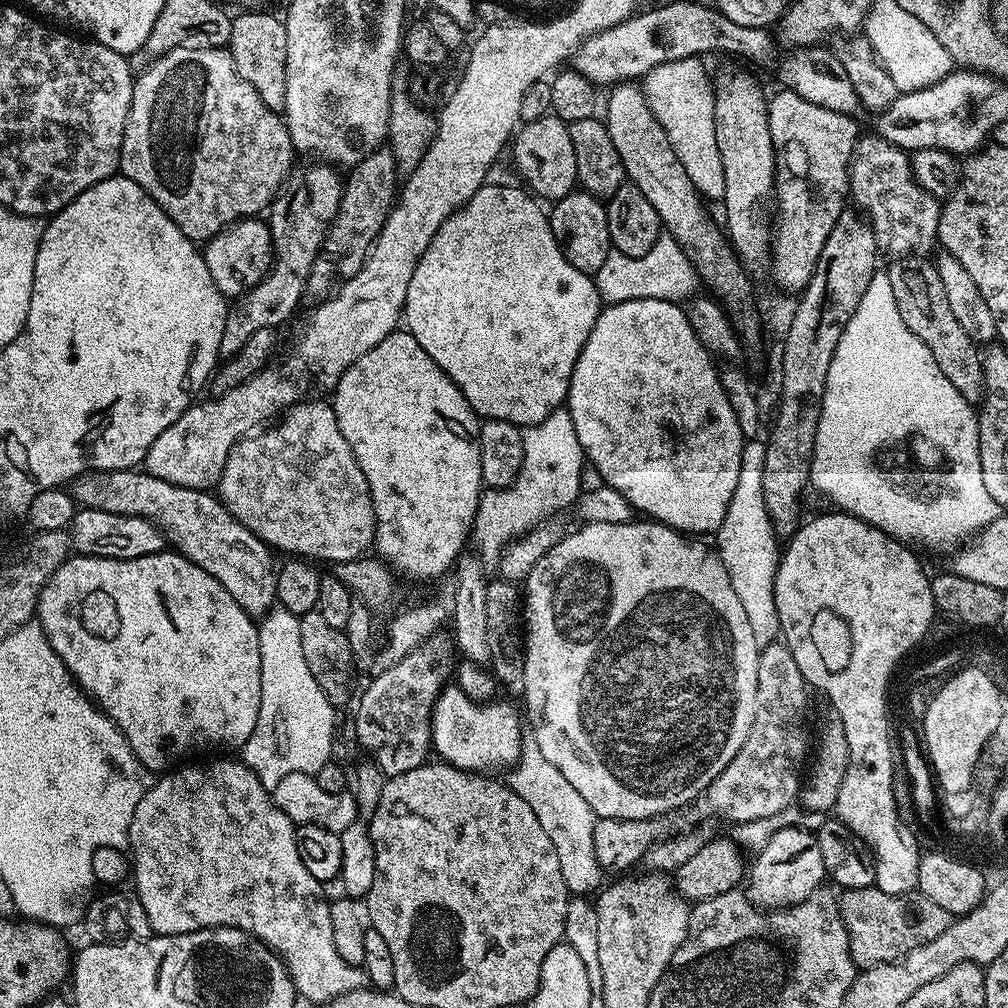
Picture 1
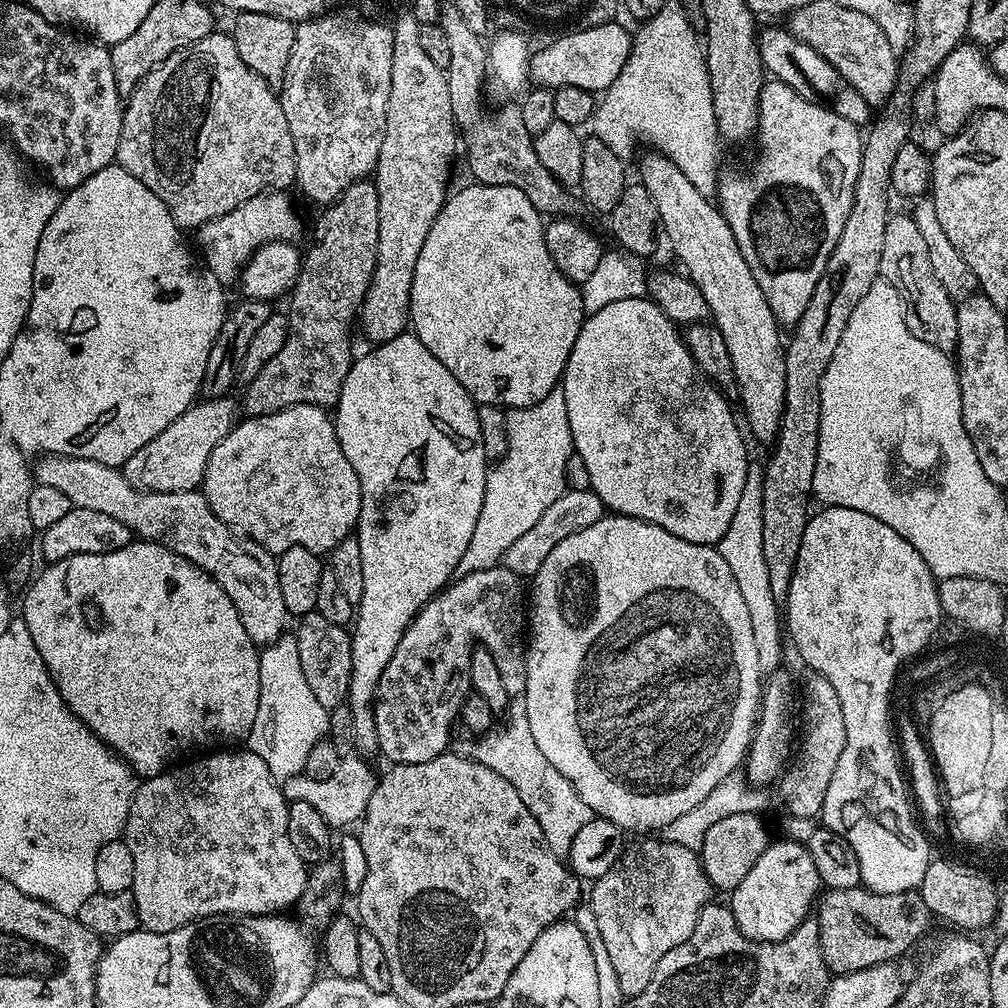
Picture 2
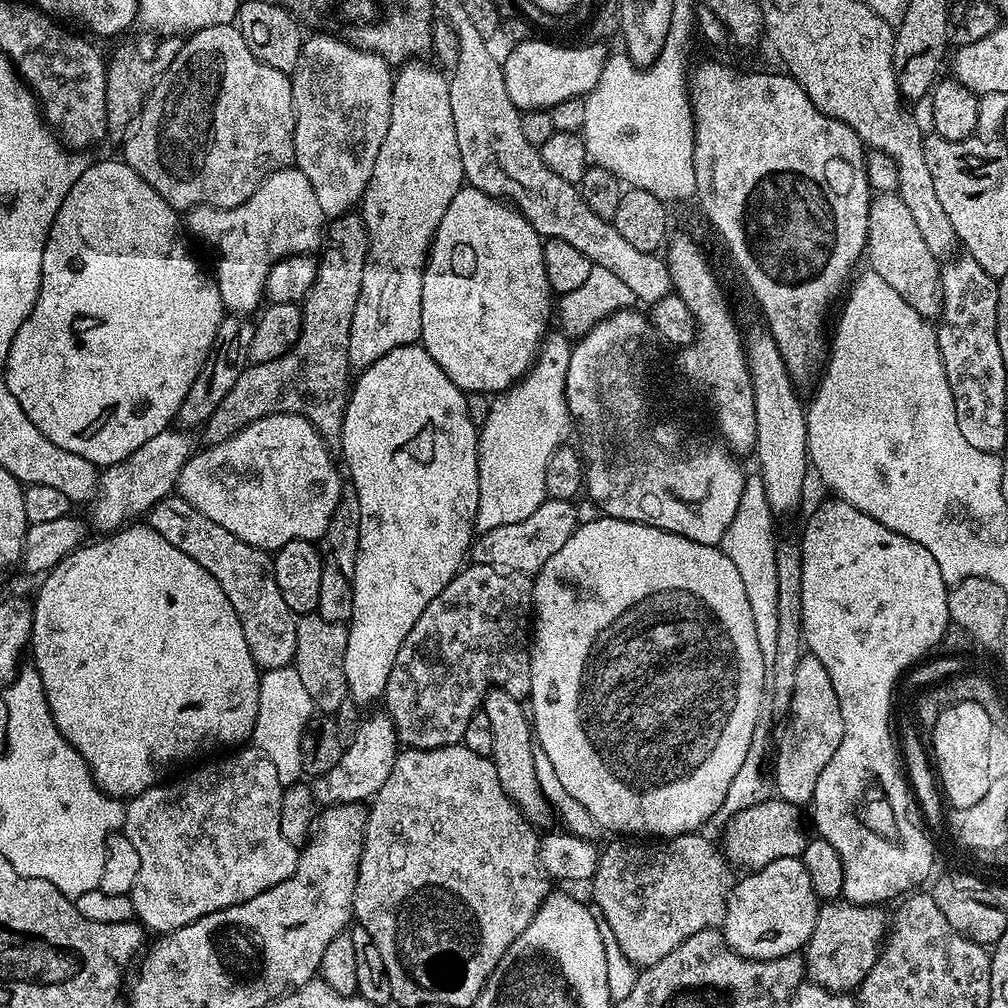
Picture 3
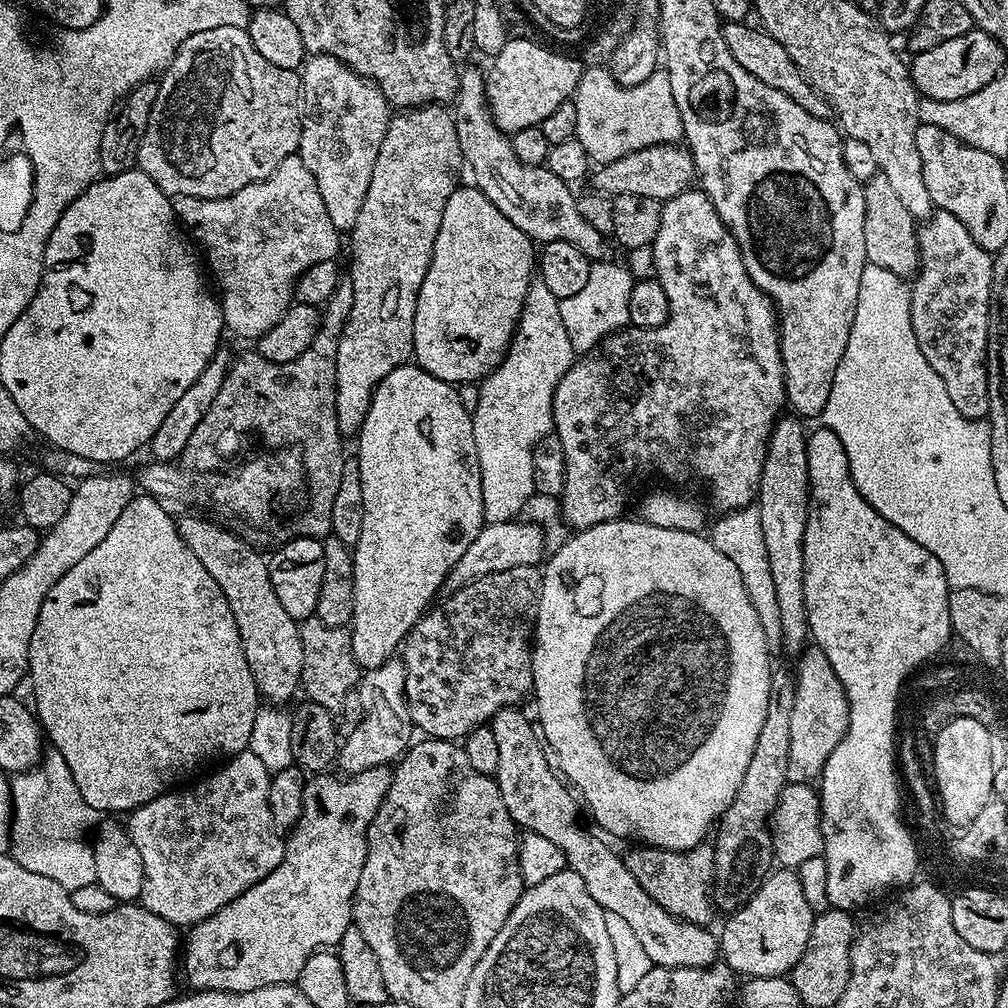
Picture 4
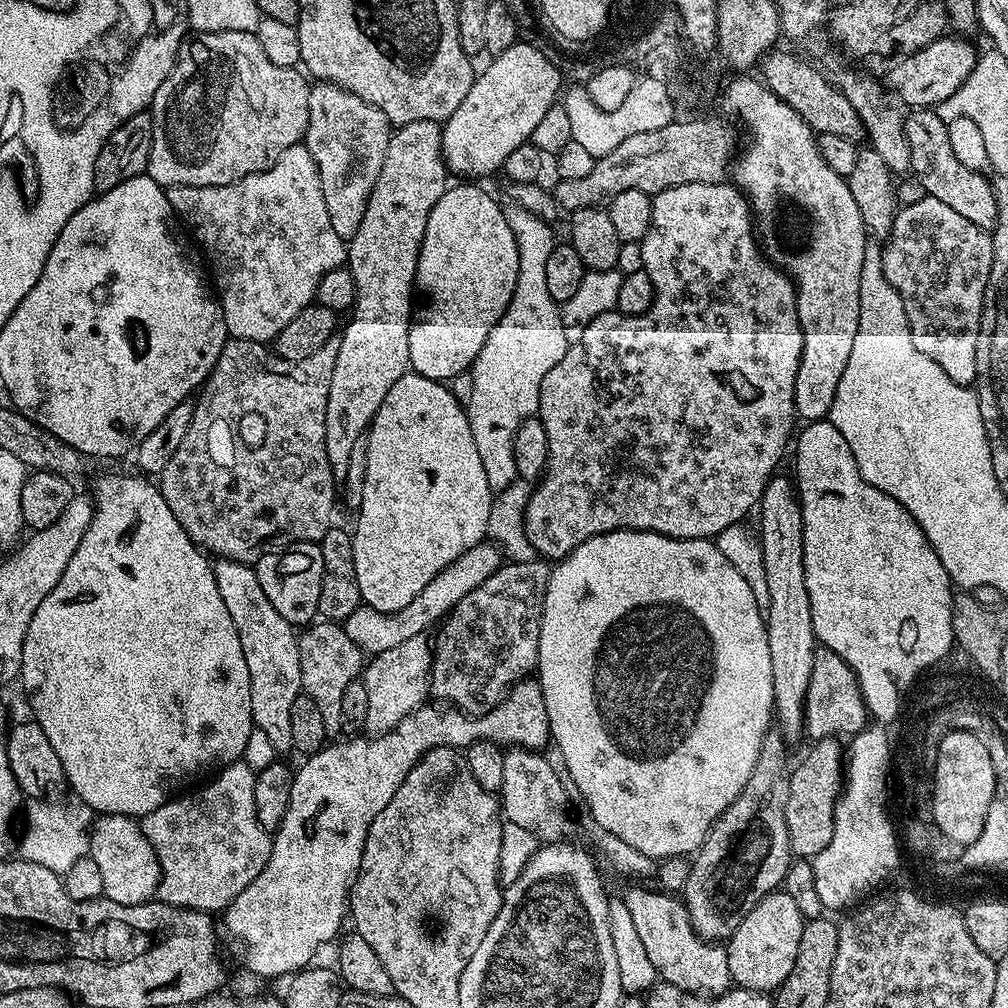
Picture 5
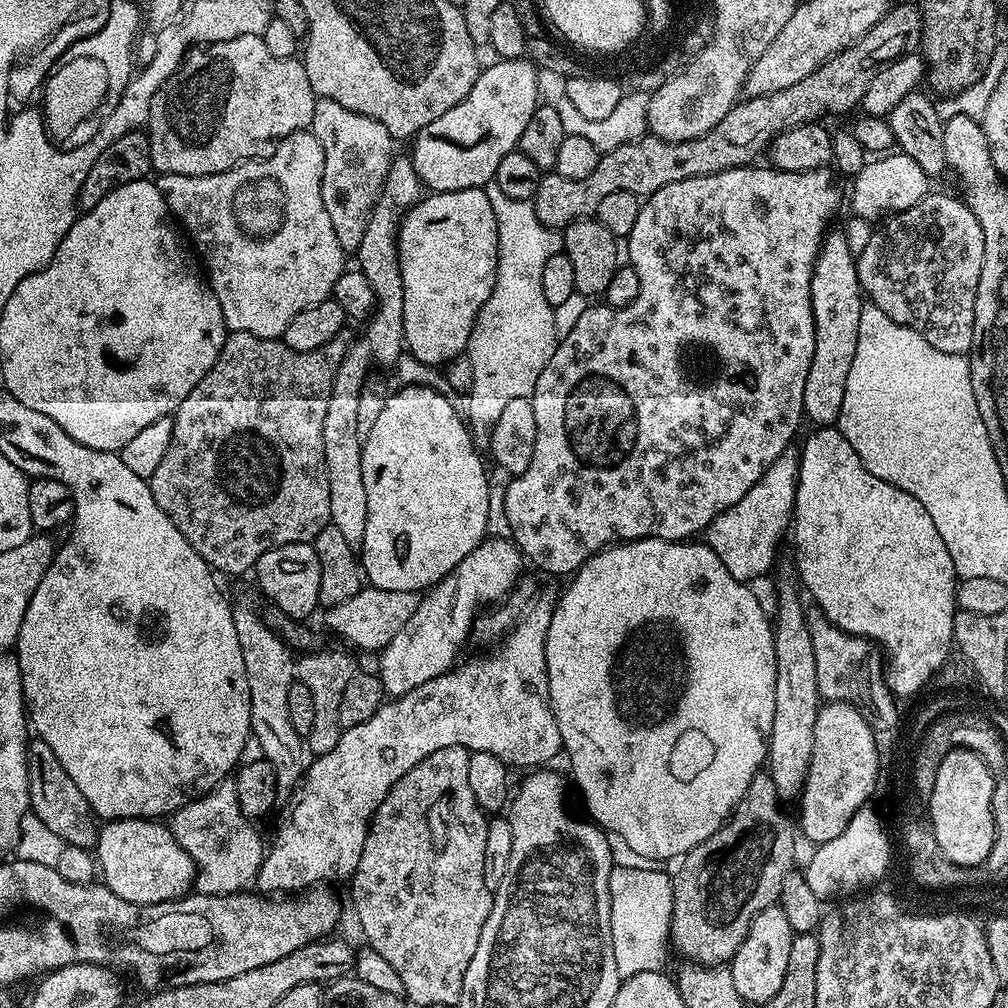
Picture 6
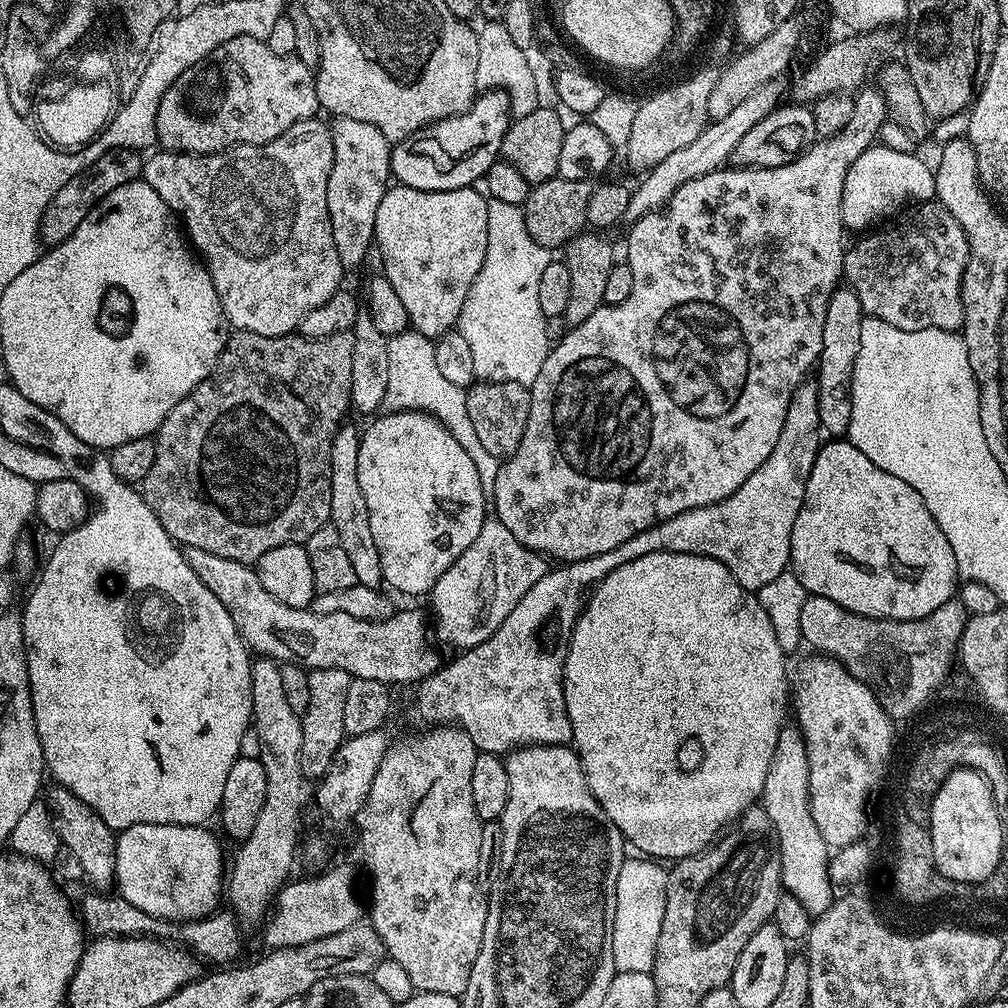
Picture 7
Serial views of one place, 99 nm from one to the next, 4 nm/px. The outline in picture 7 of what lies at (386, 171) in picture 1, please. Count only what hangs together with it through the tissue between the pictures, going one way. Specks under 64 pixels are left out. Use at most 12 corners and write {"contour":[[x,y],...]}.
{"contour":[[233,331],[160,424],[170,538],[255,565],[332,519],[354,332]]}

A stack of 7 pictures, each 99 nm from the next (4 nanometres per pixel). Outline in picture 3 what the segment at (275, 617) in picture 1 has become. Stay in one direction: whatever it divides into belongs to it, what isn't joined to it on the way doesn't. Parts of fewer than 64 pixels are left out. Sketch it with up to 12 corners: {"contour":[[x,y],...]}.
{"contour":[[295,666],[260,678],[252,740],[281,786],[302,776],[314,705]]}

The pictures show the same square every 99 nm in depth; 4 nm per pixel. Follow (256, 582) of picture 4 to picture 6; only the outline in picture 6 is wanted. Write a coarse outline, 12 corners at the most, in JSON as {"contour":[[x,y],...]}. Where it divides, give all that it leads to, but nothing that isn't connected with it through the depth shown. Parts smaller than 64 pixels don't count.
{"contour":[[250,605],[232,609],[252,735],[287,798],[310,763],[290,722],[294,652]]}

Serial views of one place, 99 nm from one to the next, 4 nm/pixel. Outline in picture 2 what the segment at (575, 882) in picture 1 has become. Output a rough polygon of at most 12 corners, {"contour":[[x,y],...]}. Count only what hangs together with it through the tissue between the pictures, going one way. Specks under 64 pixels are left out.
{"contour":[[523,696],[461,756],[502,774],[567,853],[593,819],[530,730]]}

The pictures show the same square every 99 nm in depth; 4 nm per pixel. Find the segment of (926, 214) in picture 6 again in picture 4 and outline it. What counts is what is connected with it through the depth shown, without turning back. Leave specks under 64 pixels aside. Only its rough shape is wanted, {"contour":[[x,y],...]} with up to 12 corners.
{"contour":[[939,210],[917,227],[918,346],[988,415],[993,253]]}

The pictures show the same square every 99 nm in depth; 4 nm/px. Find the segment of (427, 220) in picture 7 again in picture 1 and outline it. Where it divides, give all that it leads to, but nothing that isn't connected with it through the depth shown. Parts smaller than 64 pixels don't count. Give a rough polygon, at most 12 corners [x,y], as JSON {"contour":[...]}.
{"contour":[[523,187],[446,218],[402,320],[484,420],[567,401],[598,322]]}

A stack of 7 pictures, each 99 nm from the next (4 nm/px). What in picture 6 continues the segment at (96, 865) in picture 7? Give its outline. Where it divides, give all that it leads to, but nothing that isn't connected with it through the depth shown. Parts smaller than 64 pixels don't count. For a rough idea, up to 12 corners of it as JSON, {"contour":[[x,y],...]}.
{"contour":[[29,739],[31,815],[95,849],[98,820],[54,750]]}

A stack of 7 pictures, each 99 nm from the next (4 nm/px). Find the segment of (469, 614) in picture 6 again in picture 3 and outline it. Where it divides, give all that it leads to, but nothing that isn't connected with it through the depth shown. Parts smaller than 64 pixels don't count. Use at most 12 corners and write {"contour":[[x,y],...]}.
{"contour":[[365,715],[338,764],[311,781],[324,806],[371,801],[396,761],[396,727]]}

